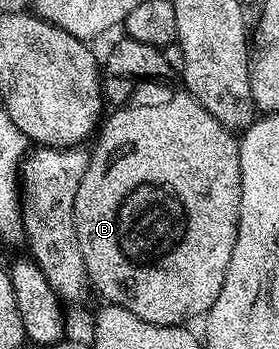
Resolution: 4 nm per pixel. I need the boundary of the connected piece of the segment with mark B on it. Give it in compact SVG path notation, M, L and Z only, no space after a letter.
M180 90L177 96L172 96L169 100L164 100L161 104L140 104L137 108L120 108L112 117L105 119L102 124L102 132L104 128L104 137L96 144L96 153L91 153L88 161L88 169L82 178L82 182L78 186L78 194L74 198L74 226L76 227L76 237L78 238L78 250L82 252L82 262L88 271L88 278L93 289L97 288L105 297L103 298L109 304L117 304L122 306L134 314L140 320L145 320L148 324L166 324L169 326L180 326L184 320L192 320L195 316L203 317L214 306L214 302L218 298L218 294L222 290L222 282L226 278L226 270L230 266L230 256L234 254L234 242L238 234L238 218L240 217L240 145L237 137L229 132L227 128L223 128L218 122L218 118L214 118L193 96L189 96L187 91Z

